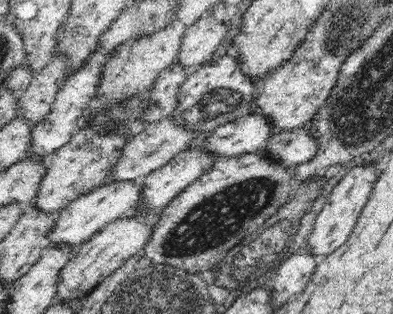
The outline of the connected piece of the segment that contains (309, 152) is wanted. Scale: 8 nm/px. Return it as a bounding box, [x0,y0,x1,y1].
[262,126,318,165]

